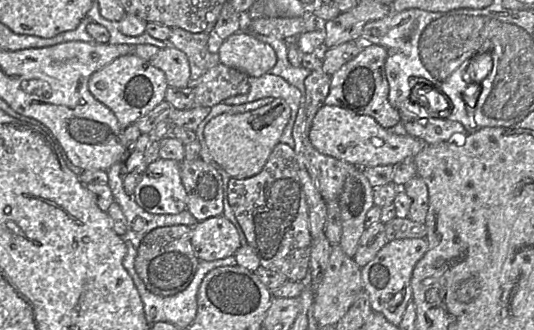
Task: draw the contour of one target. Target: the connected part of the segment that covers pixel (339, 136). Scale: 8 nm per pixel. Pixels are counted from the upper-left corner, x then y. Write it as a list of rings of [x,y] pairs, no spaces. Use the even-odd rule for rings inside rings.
[[[323,105],[317,111],[309,131],[309,140],[318,152],[359,168],[396,165],[413,160],[427,145],[419,138],[389,131],[372,116],[333,105]]]

